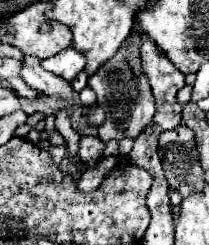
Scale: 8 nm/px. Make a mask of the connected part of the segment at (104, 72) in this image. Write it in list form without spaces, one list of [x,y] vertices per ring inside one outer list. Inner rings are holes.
[[[114,57],[110,59],[106,65],[102,65],[98,69],[98,73],[94,73],[92,77],[88,77],[88,87],[96,91],[98,99],[106,99],[106,103],[102,105],[106,111],[106,121],[104,125],[98,129],[100,139],[106,141],[120,141],[120,139],[136,139],[150,123],[154,117],[154,101],[152,101],[152,93],[148,89],[148,81],[142,75],[140,77],[140,91],[136,89],[136,79],[134,73],[128,69],[128,65],[122,61],[122,57]]]

